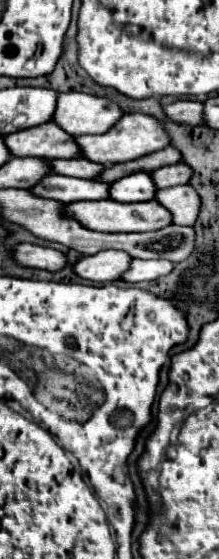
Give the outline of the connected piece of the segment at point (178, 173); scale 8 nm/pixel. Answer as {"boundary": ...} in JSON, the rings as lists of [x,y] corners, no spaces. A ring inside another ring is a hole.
{"boundary":[[[176,163],[176,165],[166,165],[166,167],[160,167],[158,171],[152,171],[150,177],[154,179],[154,185],[158,189],[164,189],[164,187],[174,187],[174,185],[184,185],[190,181],[192,177],[192,171],[188,165],[184,163]]]}

